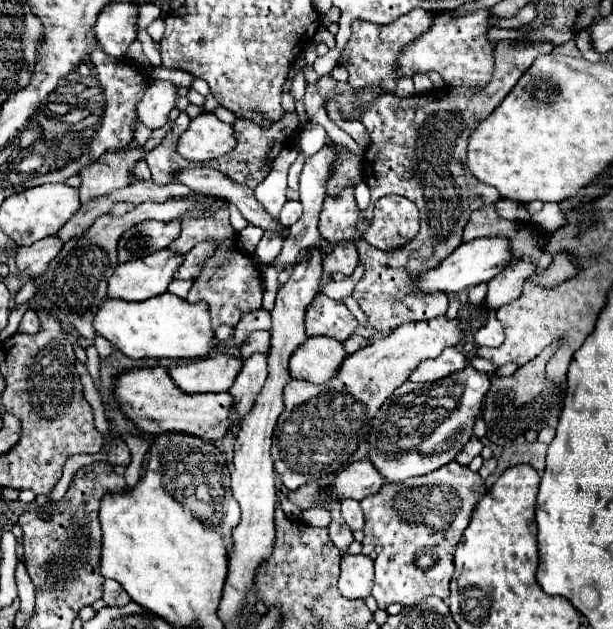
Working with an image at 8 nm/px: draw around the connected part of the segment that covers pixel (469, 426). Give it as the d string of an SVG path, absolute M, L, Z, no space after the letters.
M474 367L432 383L406 381L372 419L368 459L388 483L432 473L454 461L474 435L474 423L482 415L482 399L488 387L490 377Z

